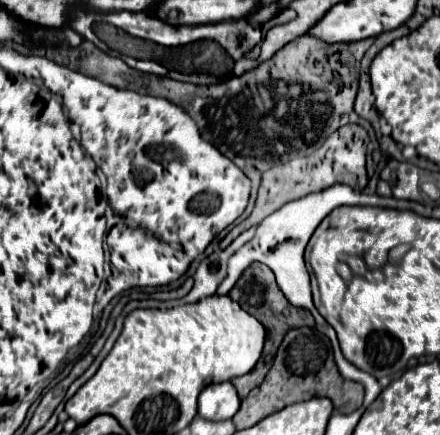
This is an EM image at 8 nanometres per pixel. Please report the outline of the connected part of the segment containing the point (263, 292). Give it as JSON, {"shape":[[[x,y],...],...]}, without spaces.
{"shape":[[[252,263],[252,265],[240,275],[240,279],[236,281],[236,285],[232,287],[232,291],[230,291],[228,295],[230,295],[236,303],[240,303],[240,307],[244,307],[244,311],[248,311],[248,313],[254,315],[256,319],[260,319],[260,323],[264,323],[264,327],[266,327],[266,343],[264,343],[264,351],[262,351],[260,361],[258,361],[256,367],[254,367],[252,371],[248,371],[246,375],[232,379],[234,387],[238,389],[240,399],[244,399],[254,387],[258,387],[258,385],[264,381],[266,373],[270,371],[273,364],[272,359],[274,359],[277,353],[282,342],[282,337],[284,337],[290,329],[294,329],[294,327],[304,327],[304,325],[308,325],[308,323],[314,323],[314,319],[312,319],[312,315],[310,315],[308,309],[294,307],[294,305],[290,305],[290,303],[286,301],[284,293],[280,291],[280,287],[278,287],[278,283],[276,283],[276,279],[274,279],[272,269],[266,267],[264,263]]]}

